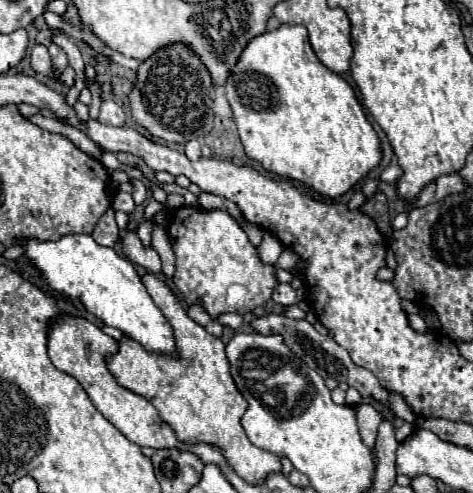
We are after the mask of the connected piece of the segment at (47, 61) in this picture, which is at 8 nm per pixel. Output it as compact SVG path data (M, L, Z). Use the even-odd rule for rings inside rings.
M35 44L31 50L31 66L35 72L49 76L51 74L51 56L47 52L47 46Z

